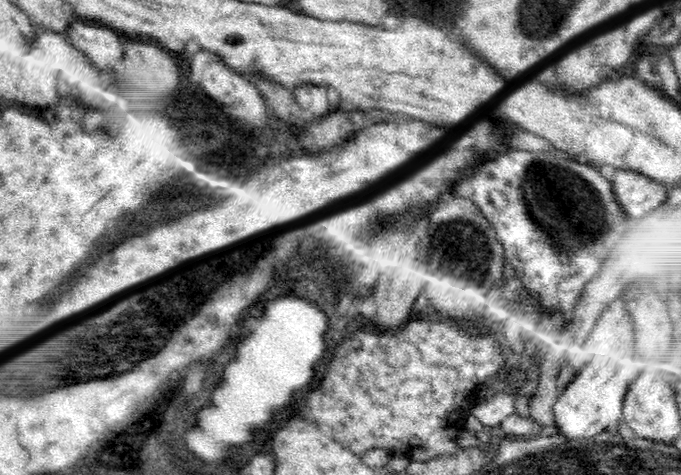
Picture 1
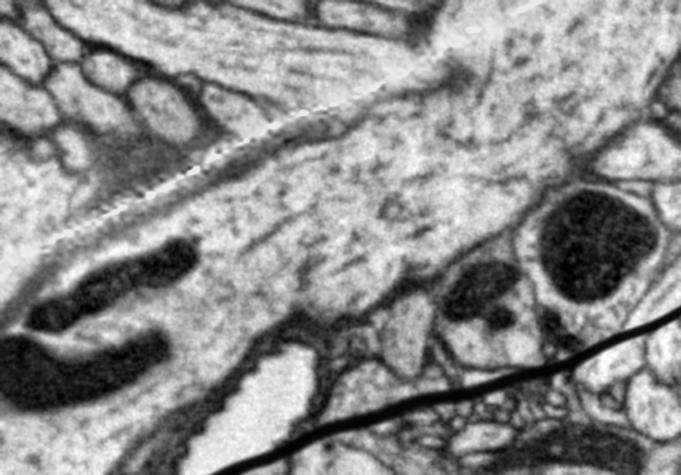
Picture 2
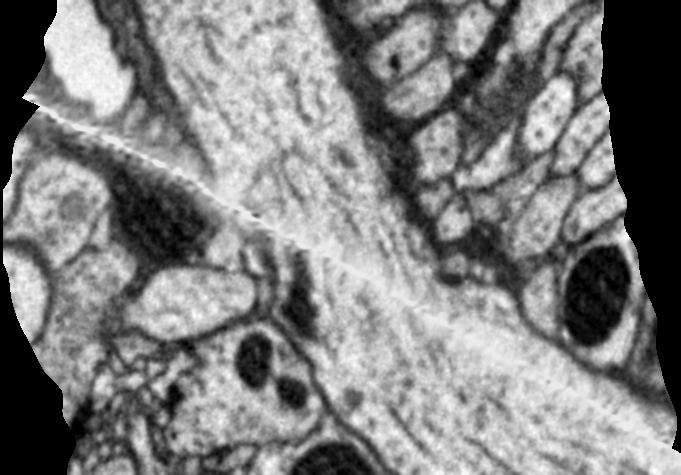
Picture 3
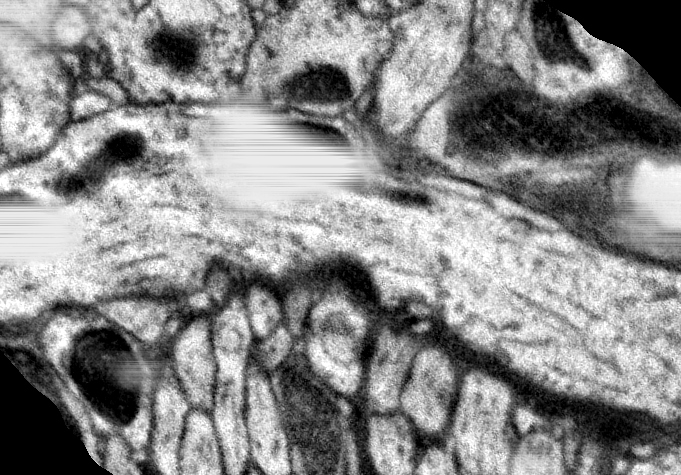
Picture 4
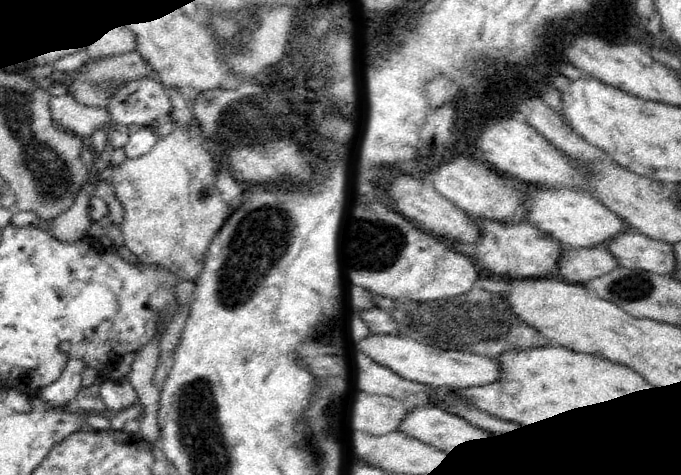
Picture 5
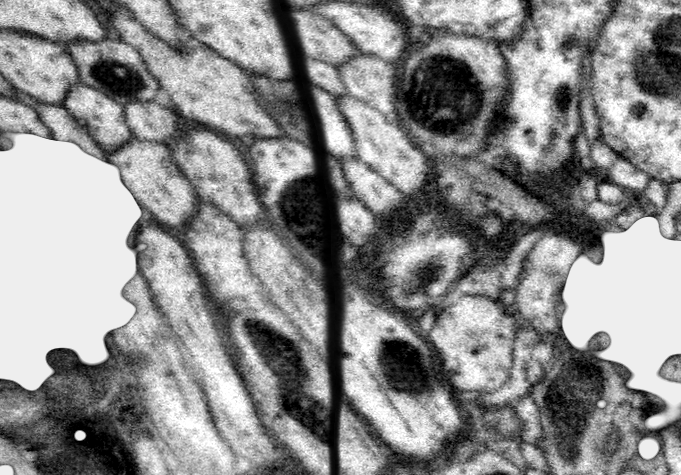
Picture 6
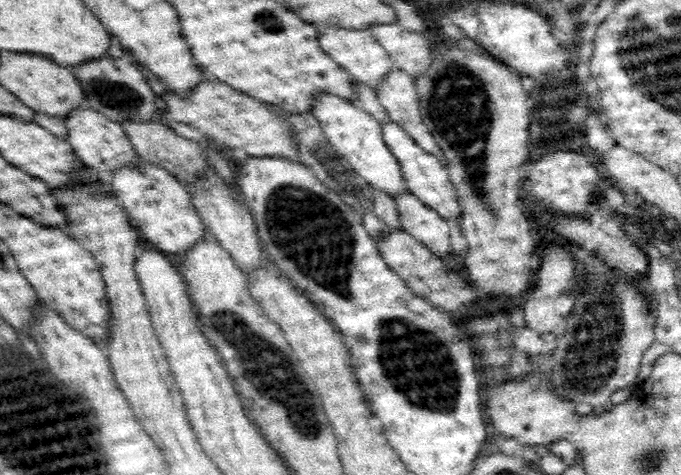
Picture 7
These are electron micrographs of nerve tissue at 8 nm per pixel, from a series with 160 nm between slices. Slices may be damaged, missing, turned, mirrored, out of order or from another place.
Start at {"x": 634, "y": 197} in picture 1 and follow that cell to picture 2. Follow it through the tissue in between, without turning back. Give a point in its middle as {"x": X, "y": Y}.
{"x": 679, "y": 205}

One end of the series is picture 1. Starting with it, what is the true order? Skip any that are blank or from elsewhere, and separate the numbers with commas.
1, 2, 3, 4, 5, 6, 7

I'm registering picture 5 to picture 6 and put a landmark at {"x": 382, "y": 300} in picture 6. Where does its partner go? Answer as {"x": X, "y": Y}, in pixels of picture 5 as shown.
{"x": 272, "y": 213}

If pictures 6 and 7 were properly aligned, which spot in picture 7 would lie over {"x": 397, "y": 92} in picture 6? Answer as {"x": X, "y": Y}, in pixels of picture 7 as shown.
{"x": 408, "y": 91}

